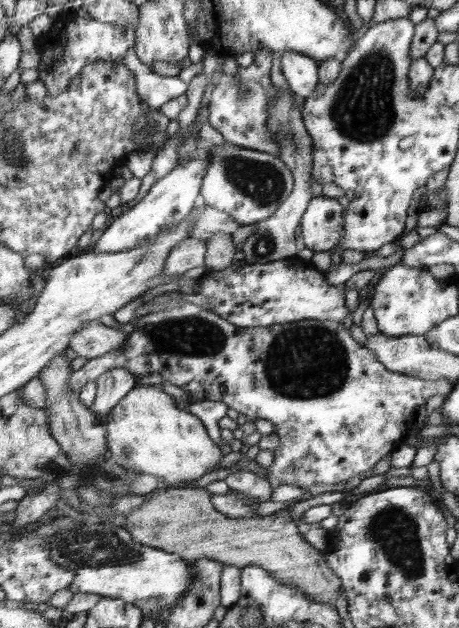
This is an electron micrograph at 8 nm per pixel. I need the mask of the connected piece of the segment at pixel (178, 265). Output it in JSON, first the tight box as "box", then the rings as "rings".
{"box":[165,235,207,277],"rings":[[[192,235],[188,239],[181,240],[181,243],[173,248],[172,255],[169,255],[165,263],[165,275],[177,277],[193,267],[204,265],[205,252],[207,252],[205,240],[197,239]]]}

